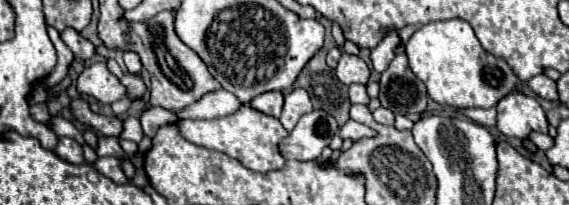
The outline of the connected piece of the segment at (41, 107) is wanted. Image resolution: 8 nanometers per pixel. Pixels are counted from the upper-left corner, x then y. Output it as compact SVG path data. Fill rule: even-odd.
M39 103L39 105L33 105L31 107L31 117L39 123L47 123L51 119L49 115L49 109L47 109L47 103Z

